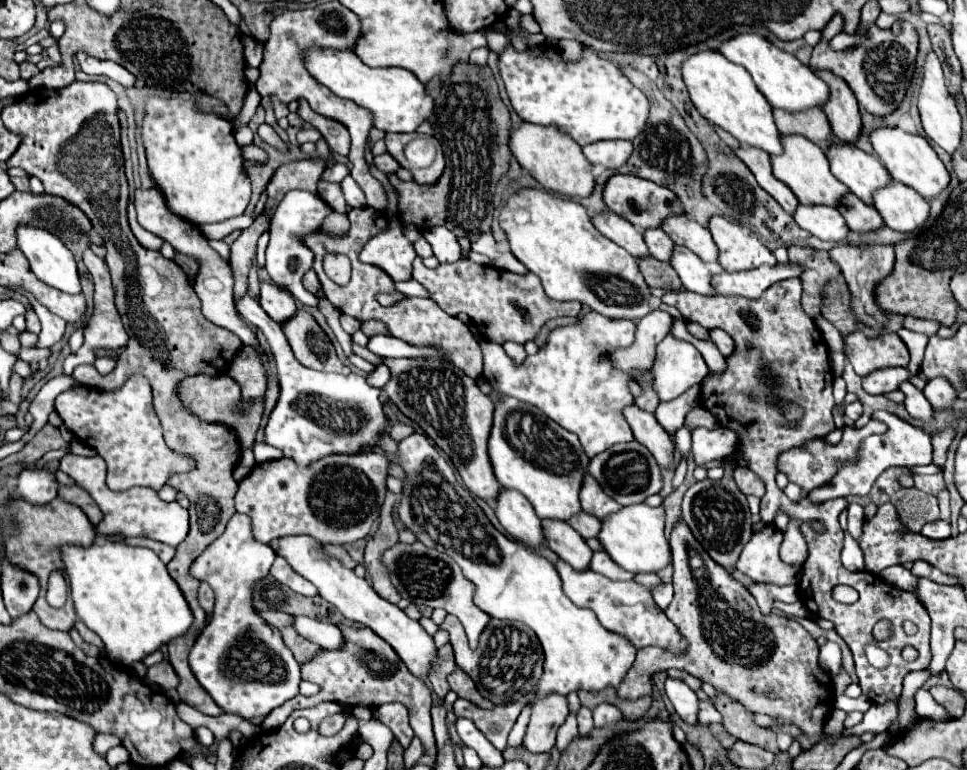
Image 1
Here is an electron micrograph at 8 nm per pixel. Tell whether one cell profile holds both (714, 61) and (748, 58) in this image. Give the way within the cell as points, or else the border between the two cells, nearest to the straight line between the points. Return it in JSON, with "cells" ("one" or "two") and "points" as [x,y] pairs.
{"cells":"two","points":[[719,51],[727,60],[742,66],[749,72],[758,91],[765,96],[774,109]]}

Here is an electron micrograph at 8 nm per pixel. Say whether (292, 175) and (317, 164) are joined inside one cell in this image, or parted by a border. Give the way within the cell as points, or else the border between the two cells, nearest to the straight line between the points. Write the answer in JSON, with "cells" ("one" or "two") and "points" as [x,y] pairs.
{"cells":"one","points":[[305,175]]}

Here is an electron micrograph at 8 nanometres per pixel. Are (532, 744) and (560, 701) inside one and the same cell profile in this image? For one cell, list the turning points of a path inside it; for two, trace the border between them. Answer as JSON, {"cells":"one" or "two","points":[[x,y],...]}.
{"cells":"one","points":[[543,722]]}

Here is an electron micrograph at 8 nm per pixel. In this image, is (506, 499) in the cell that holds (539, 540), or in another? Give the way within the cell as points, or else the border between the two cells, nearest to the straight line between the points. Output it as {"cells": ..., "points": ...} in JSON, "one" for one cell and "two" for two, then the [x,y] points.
{"cells":"one","points":[[508,513]]}

